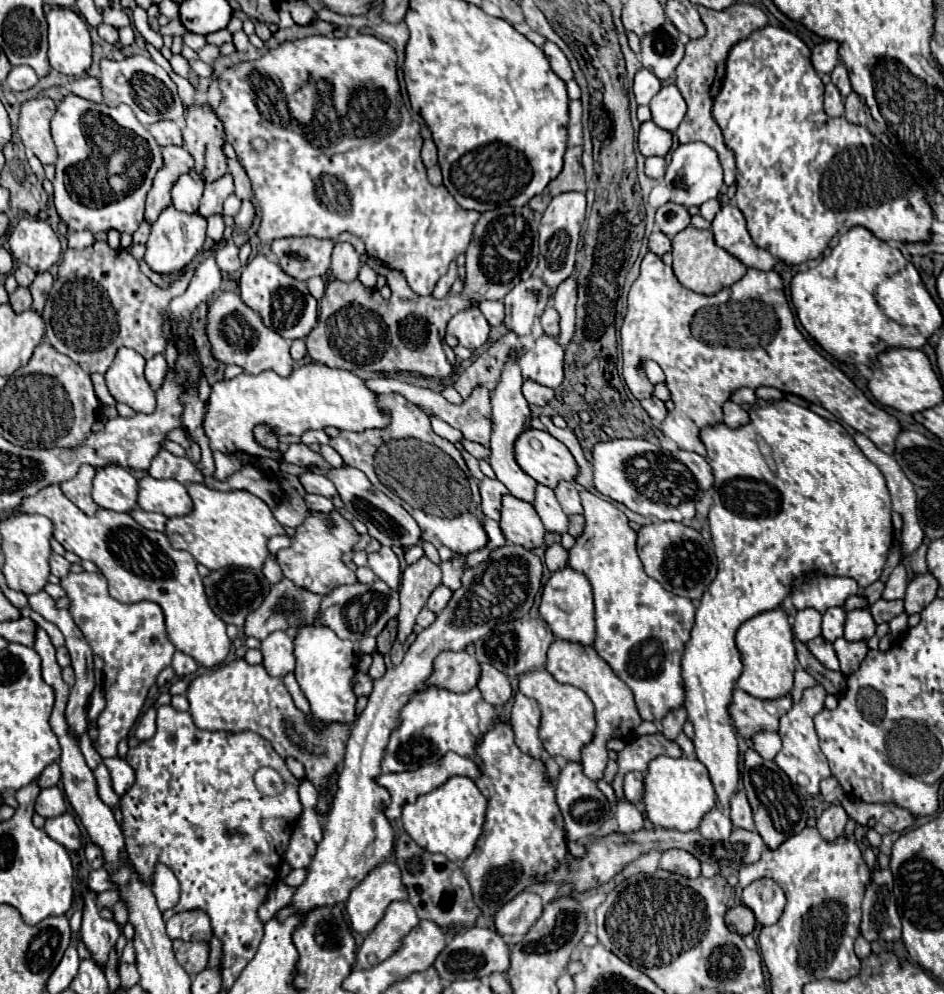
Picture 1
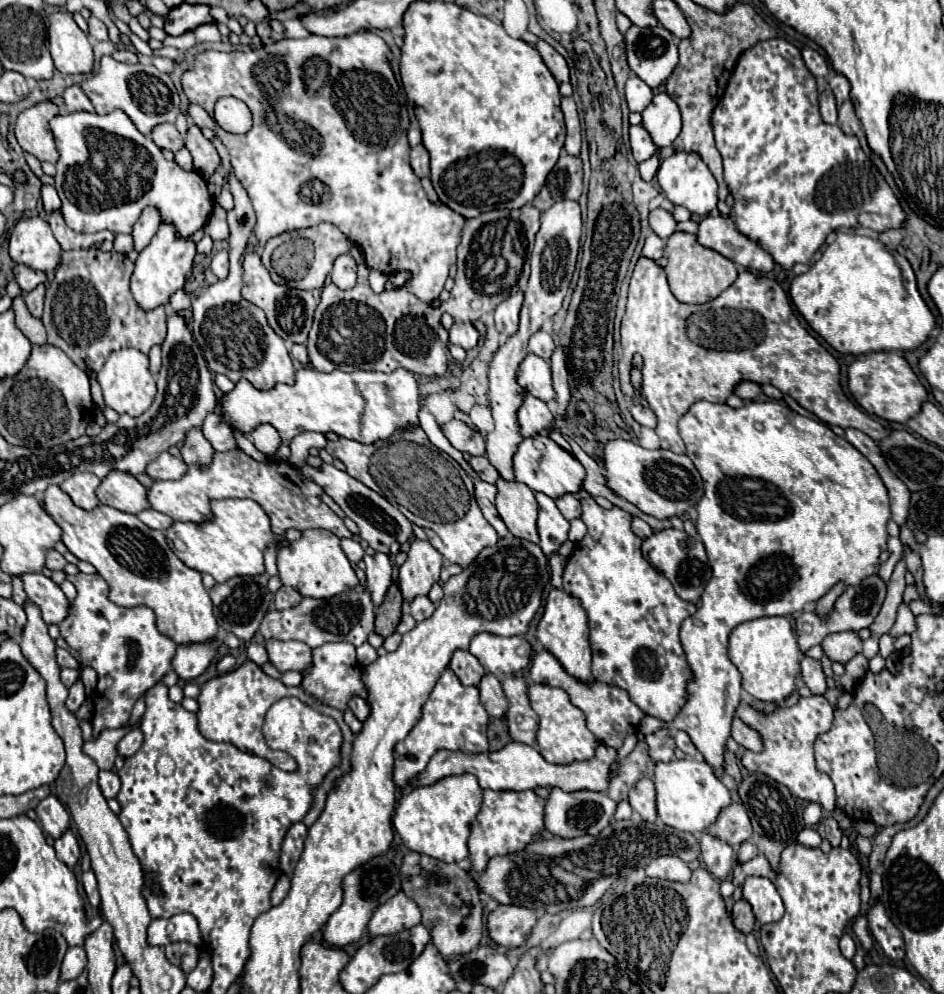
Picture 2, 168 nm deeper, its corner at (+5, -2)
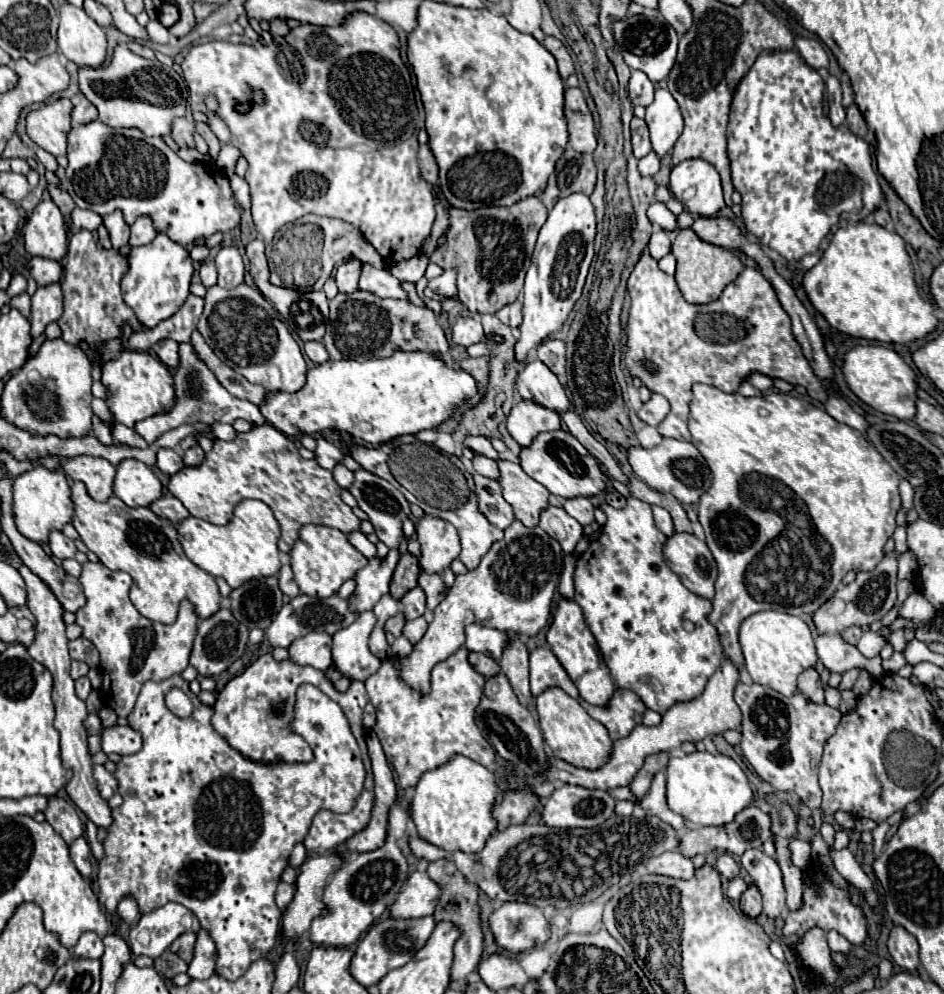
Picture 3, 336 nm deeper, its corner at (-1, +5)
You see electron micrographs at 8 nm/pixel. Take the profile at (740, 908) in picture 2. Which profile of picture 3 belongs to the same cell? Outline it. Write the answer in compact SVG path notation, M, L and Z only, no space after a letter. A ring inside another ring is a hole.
M750 884L750 886L746 888L746 892L742 894L742 898L740 898L740 908L742 908L742 912L744 912L746 916L750 916L750 918L758 918L758 914L762 912L762 894L760 894L760 890L758 890L754 884Z

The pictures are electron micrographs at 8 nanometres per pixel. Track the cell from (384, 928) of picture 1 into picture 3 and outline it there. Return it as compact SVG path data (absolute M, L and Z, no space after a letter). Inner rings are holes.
M416 870L400 890L398 900L390 908L390 916L394 918L418 918L430 916L438 904L442 888L426 876L424 870Z

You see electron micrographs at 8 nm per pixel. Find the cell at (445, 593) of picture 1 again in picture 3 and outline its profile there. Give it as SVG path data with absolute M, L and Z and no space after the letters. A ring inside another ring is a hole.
M420 586L412 588L410 592L406 592L406 596L402 596L402 606L404 606L404 618L406 620L414 620L420 618L426 610L426 594Z

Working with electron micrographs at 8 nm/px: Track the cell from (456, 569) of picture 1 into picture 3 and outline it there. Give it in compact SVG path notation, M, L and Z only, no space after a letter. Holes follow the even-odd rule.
M422 572L420 578L418 578L418 586L426 592L426 608L430 610L430 614L434 612L434 608L440 604L440 600L444 598L442 590L444 590L444 582L442 582L442 576L440 574L428 574L428 572Z

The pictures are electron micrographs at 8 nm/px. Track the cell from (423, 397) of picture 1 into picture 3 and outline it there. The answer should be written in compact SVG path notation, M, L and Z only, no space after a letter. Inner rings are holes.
M484 436L466 438L466 440L464 440L464 444L466 444L472 452L476 452L476 454L482 454L482 456L486 456L486 458L498 460L498 452L496 452L496 450L494 450L494 446L490 444L490 440L488 440L488 438L484 438Z

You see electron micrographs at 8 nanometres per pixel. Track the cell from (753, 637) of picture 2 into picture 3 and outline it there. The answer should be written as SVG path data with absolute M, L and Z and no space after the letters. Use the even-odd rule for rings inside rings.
M756 612L748 616L740 626L740 646L746 658L746 670L756 684L768 686L784 696L796 692L796 678L806 668L814 668L818 654L814 648L814 638L806 622L798 616L784 612Z

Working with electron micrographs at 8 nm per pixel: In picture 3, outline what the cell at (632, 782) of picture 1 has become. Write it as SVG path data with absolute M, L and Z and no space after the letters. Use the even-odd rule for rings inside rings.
M658 772L654 776L650 792L642 798L640 806L644 808L646 816L658 816L662 822L668 822L674 830L682 830L686 826L684 818L672 812L666 804L666 774L664 772Z

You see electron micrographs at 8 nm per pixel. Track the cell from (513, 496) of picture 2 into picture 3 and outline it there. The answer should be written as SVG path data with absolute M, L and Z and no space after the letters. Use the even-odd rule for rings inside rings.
M500 460L498 468L504 500L514 508L516 518L528 528L538 526L540 512L550 506L548 502L550 492L534 478L526 476L518 462Z

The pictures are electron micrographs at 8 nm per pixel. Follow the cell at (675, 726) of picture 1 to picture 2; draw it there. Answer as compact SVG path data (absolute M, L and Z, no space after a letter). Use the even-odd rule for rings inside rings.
M662 727L652 735L646 735L646 743L648 743L648 751L652 761L672 761L674 757L674 737L670 727Z

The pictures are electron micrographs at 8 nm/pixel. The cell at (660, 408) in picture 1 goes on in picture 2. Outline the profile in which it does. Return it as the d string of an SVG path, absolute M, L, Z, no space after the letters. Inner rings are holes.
M636 403L636 405L632 405L630 413L632 413L632 417L634 417L640 425L652 427L652 429L656 427L656 415L652 415L652 409L650 409L650 407L644 407L644 405Z

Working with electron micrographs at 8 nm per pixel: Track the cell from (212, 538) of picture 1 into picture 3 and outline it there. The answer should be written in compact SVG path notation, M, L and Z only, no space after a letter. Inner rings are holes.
M242 500L228 526L214 526L202 518L186 518L178 524L180 544L186 556L214 578L224 578L232 588L240 588L246 580L276 576L280 570L278 538L280 526L272 510L260 500Z

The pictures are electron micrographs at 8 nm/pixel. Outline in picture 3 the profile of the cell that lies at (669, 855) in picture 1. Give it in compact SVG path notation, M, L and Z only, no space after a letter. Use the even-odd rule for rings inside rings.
M664 852L656 856L654 860L648 860L646 864L650 874L662 874L670 878L680 878L680 880L690 880L694 876L694 864L690 858L684 858L680 852Z

